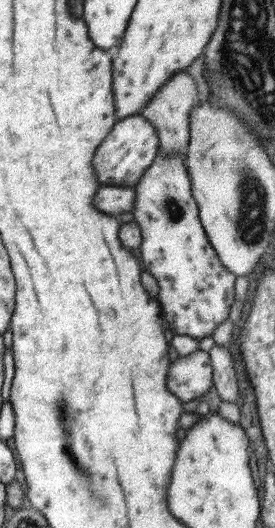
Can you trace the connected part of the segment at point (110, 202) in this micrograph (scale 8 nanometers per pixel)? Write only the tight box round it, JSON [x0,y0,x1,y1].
[91,186,136,216]

